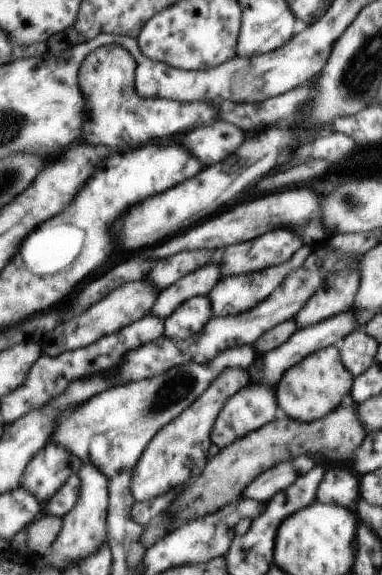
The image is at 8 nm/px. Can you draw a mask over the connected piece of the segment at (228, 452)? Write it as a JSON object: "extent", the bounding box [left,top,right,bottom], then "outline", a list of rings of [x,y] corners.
{"extent":[166,401,366,532],"outline":[[[349,401],[349,404],[345,404],[336,411],[331,411],[323,418],[308,423],[291,418],[283,420],[274,418],[256,431],[223,447],[205,464],[203,474],[189,480],[188,484],[179,488],[179,492],[166,510],[175,518],[175,522],[167,532],[171,532],[189,521],[203,519],[229,503],[235,503],[242,498],[241,494],[245,487],[256,476],[267,471],[274,464],[283,463],[289,458],[295,459],[303,454],[323,454],[327,460],[335,462],[336,465],[344,460],[351,460],[356,448],[360,447],[366,438],[356,406],[355,402]]]}

